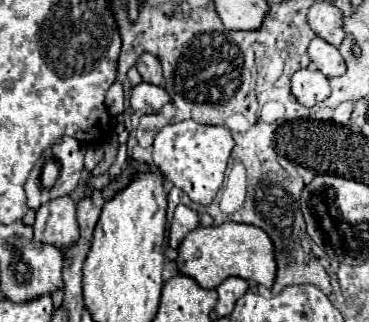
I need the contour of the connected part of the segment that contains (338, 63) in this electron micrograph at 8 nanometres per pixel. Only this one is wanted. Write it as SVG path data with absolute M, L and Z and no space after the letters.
M315 37L309 45L309 57L313 61L313 65L327 77L339 77L347 71L345 61L339 53L337 47L333 47L331 43L327 43L321 37Z

